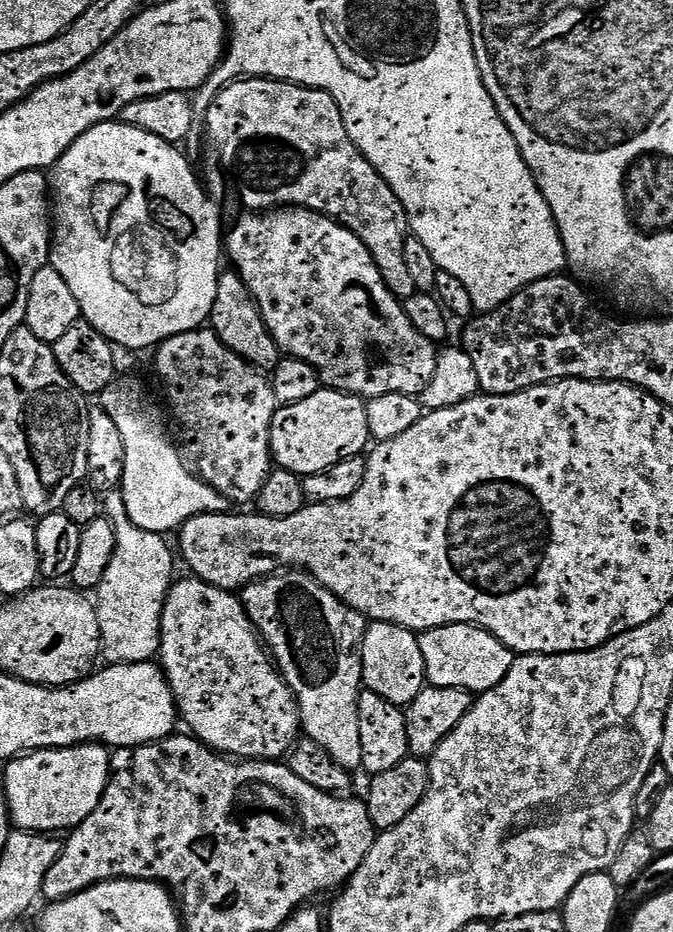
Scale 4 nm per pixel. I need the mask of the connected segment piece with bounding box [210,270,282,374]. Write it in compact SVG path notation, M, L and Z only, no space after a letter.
M235 270L221 271L218 294L210 317L210 327L226 347L234 350L234 354L238 354L246 362L259 368L261 372L271 373L272 369L278 366L282 353L276 344L276 339L272 337L264 321L264 315L260 312L260 305L252 296L247 282Z

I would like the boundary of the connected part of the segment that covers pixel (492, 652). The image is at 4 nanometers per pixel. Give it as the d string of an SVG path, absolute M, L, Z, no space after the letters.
M451 624L419 633L427 683L434 688L461 688L473 694L488 692L510 670L514 654L494 634L474 624Z

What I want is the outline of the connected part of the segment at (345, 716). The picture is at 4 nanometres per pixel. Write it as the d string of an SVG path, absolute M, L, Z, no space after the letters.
M281 570L274 576L265 576L263 580L255 580L254 583L248 584L242 589L242 599L244 601L244 609L248 612L248 617L252 619L252 625L260 633L260 638L264 641L276 667L279 668L280 675L283 676L284 681L288 683L290 690L296 696L298 710L300 711L300 727L303 735L309 740L318 742L318 746L322 746L322 750L326 750L326 754L330 754L330 758L334 758L334 762L338 762L338 766L349 770L363 769L362 733L358 731L358 698L364 683L360 647L364 641L364 632L368 628L369 621L362 613L354 611L353 608L347 608L333 592L326 590L309 572L303 570Z

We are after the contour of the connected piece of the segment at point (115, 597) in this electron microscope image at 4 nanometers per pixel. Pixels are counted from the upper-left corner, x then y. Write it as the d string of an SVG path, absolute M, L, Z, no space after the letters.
M123 491L107 493L104 510L116 531L116 546L114 558L110 566L106 566L106 574L94 592L102 656L108 664L152 662L160 651L162 610L174 583L174 548L164 541L167 539L161 533L134 526L130 514L126 514Z

